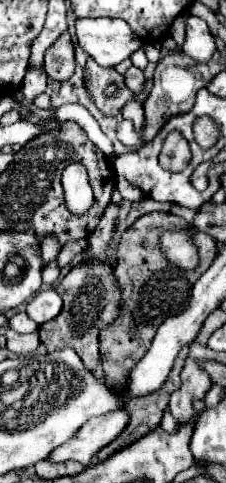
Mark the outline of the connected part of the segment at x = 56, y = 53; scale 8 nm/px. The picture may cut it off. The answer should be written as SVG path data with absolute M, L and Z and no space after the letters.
M64 32L60 38L46 50L44 70L50 80L68 80L74 74L74 46L70 34Z

